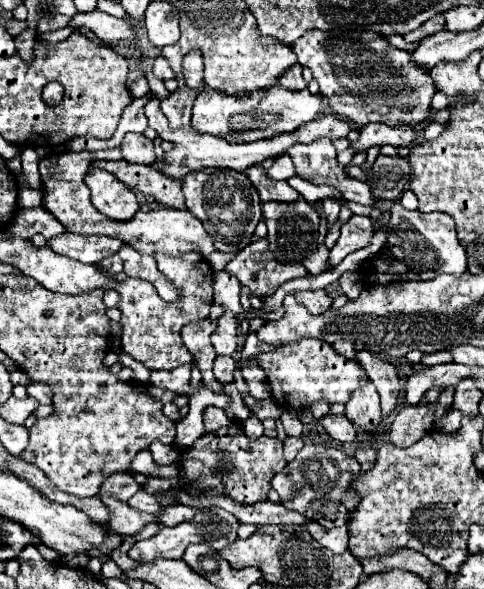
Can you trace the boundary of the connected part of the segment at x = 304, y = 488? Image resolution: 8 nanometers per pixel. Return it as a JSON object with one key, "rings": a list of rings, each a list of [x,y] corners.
{"rings":[[[308,444],[292,462],[284,466],[282,472],[272,478],[272,488],[278,492],[282,506],[286,506],[288,510],[296,510],[308,520],[314,520],[332,530],[348,522],[348,510],[342,504],[342,494],[350,486],[358,470],[360,464],[344,450],[328,448],[322,444]]]}

